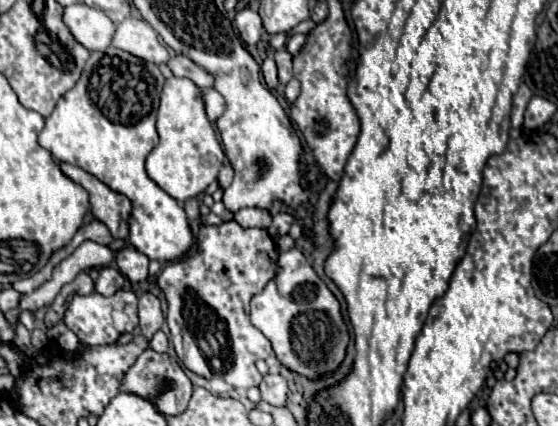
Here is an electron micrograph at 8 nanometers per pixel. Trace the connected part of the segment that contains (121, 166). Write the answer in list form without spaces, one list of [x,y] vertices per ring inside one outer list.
[[[112,46],[102,52],[92,52],[78,84],[58,100],[58,106],[46,118],[46,126],[38,136],[38,144],[46,148],[56,160],[80,166],[82,170],[86,170],[88,174],[104,182],[110,190],[124,194],[132,202],[132,212],[128,218],[130,244],[138,252],[148,256],[150,260],[170,262],[170,260],[178,260],[192,246],[194,240],[192,240],[192,232],[190,232],[184,208],[164,190],[160,190],[160,186],[154,184],[144,170],[146,156],[158,144],[156,112],[158,112],[158,100],[160,100],[162,86],[164,86],[164,76],[160,74],[156,64],[144,62]]]

